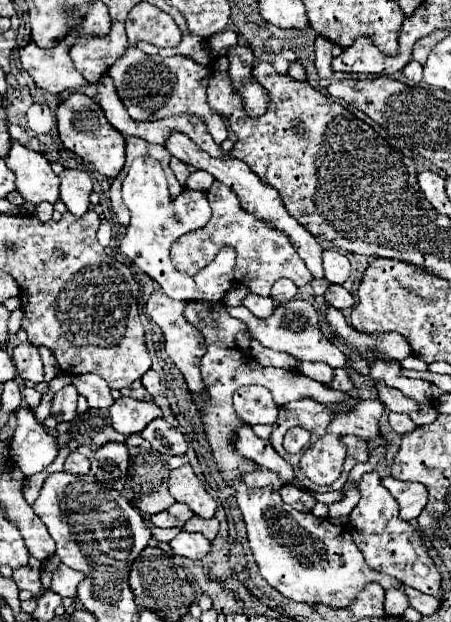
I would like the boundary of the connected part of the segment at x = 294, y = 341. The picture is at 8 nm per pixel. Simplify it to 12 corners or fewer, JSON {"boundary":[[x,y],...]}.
{"boundary":[[305,300],[255,318],[227,308],[247,322],[263,346],[297,360],[345,366],[345,354],[325,340],[317,310]]}

